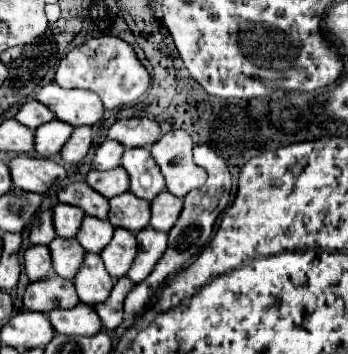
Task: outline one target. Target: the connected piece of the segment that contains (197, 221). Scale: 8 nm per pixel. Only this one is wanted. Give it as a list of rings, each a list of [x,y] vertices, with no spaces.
[[[198,144],[194,148],[194,162],[198,162],[198,166],[202,166],[206,172],[208,172],[208,182],[206,186],[198,188],[198,190],[192,190],[186,198],[184,198],[184,210],[178,218],[178,222],[174,224],[174,228],[168,232],[168,250],[164,252],[164,256],[160,258],[160,262],[156,264],[156,268],[152,270],[152,274],[142,280],[140,284],[134,286],[134,290],[126,296],[126,302],[124,302],[124,312],[130,316],[130,318],[136,318],[140,316],[150,298],[154,296],[154,292],[158,290],[158,286],[168,280],[170,276],[178,274],[182,268],[186,268],[188,264],[192,264],[198,254],[206,248],[206,244],[210,242],[210,236],[212,236],[212,228],[216,224],[216,218],[224,212],[226,204],[228,204],[228,196],[230,196],[230,172],[228,172],[228,166],[226,162],[208,146],[208,144]]]

